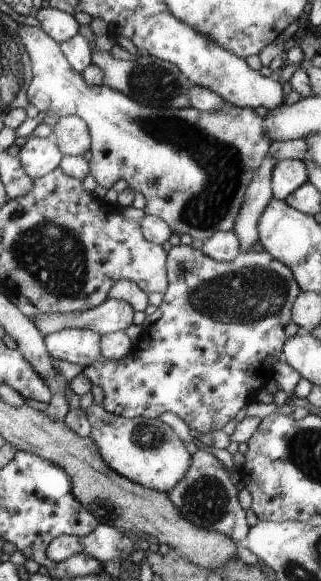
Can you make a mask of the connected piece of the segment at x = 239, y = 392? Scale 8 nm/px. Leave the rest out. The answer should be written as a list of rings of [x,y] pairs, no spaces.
[[[181,243],[172,246],[169,252],[168,272],[170,273],[170,283],[164,293],[163,302],[158,306],[161,308],[163,316],[144,330],[139,342],[135,344],[128,358],[119,361],[94,362],[92,365],[86,366],[83,373],[89,377],[92,384],[103,388],[105,397],[102,405],[110,413],[117,416],[124,416],[128,419],[133,417],[157,419],[162,412],[172,412],[182,418],[190,429],[198,430],[201,433],[221,430],[231,418],[235,418],[235,414],[243,406],[248,406],[256,400],[255,390],[265,388],[266,384],[273,379],[273,366],[283,360],[282,348],[287,339],[285,337],[285,326],[292,320],[292,306],[302,290],[297,284],[291,269],[287,268],[282,262],[275,260],[267,251],[247,251],[237,255],[230,261],[215,260],[213,257],[205,255],[201,249],[195,249],[191,245]]]

